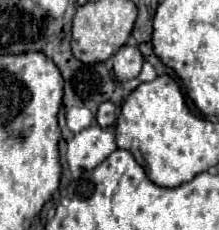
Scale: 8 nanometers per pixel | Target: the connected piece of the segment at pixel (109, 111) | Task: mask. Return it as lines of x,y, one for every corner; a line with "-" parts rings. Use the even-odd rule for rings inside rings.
105,101
99,111
97,111
97,123
101,127
111,127
115,125
115,119
117,119
117,113
119,113
119,107
113,105
111,101

